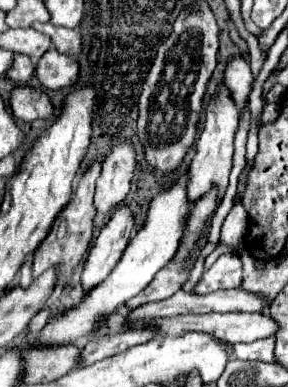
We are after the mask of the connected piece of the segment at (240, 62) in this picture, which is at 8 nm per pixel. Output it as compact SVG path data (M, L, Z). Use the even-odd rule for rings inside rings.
M231 55L227 61L227 67L225 67L225 81L233 93L235 103L239 105L239 111L241 111L243 103L247 101L247 97L251 93L251 83L253 83L249 63L239 55Z

